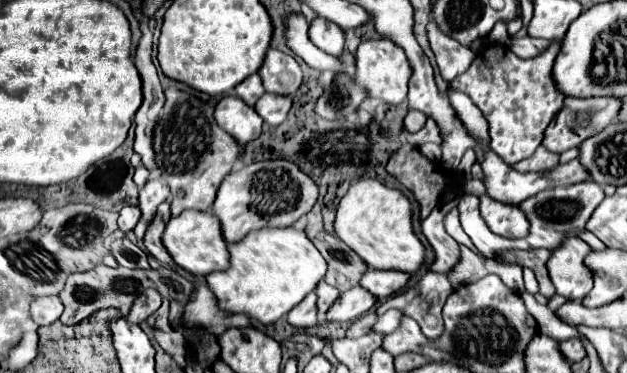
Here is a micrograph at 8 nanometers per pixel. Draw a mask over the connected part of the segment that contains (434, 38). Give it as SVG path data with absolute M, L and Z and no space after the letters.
M429 19L429 23L427 23L427 37L429 37L429 47L435 53L437 65L441 69L441 75L445 77L445 81L453 81L457 75L465 73L469 69L469 65L473 63L475 53L469 47L453 41L445 33L441 33L441 29L437 27L437 23L433 19Z

